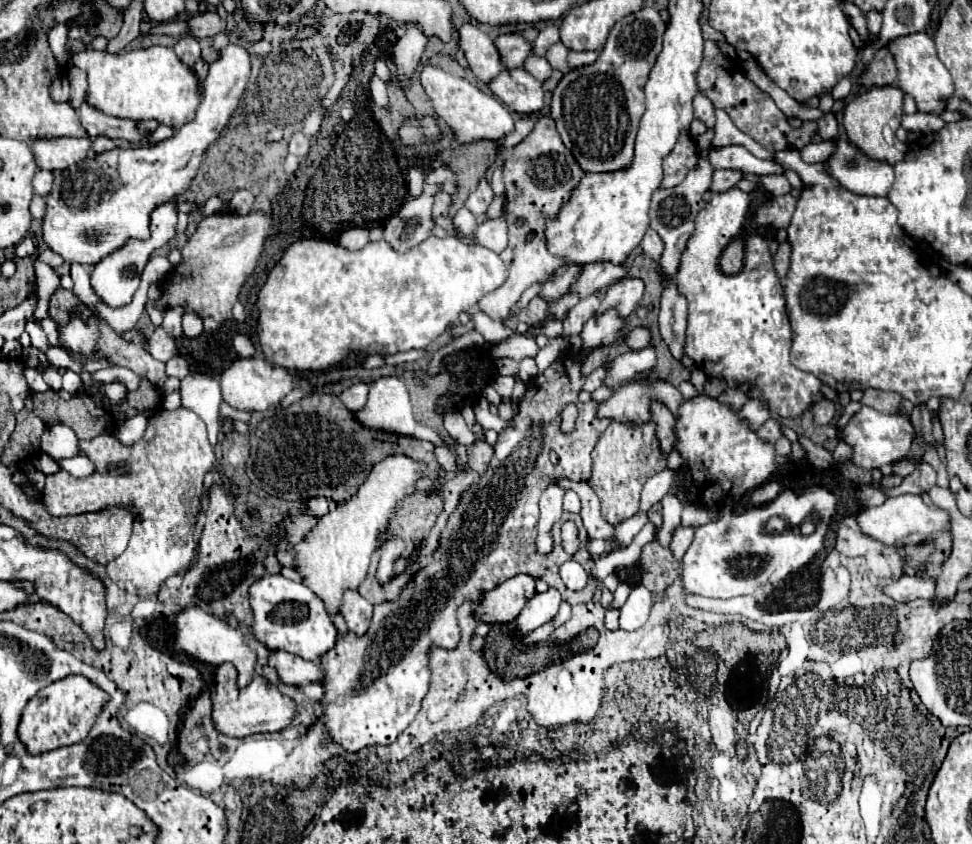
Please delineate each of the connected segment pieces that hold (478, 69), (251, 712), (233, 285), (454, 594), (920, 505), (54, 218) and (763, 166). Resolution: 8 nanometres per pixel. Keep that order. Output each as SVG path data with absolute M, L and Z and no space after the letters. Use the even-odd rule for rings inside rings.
M463 23L457 29L457 49L461 49L469 61L471 71L481 79L481 81L491 81L493 77L499 75L505 67L499 63L499 53L493 45L493 39L479 31L471 23Z
M223 663L215 671L215 687L213 687L213 721L215 727L229 737L247 737L253 733L271 733L285 729L297 709L291 697L283 695L275 685L271 685L265 677L255 675L253 681L245 687L237 687L237 669L229 663Z
M257 211L249 215L215 213L203 217L195 235L183 247L183 263L173 269L179 283L165 283L161 295L161 309L175 305L189 305L189 311L201 317L215 317L217 321L231 319L231 309L237 303L243 283L253 273L263 255L265 241L277 235L277 225L271 215Z
M567 351L565 361L555 361L549 369L531 379L533 383L527 385L527 393L519 401L519 413L509 421L509 427L499 433L495 455L481 475L481 483L467 489L457 509L451 513L439 537L439 547L433 551L433 561L411 577L397 601L375 605L365 635L357 637L349 631L337 641L335 649L321 657L321 667L325 671L323 685L327 689L321 701L323 721L333 741L341 743L347 751L357 753L367 745L389 745L415 719L429 687L429 651L433 647L457 647L461 639L457 609L463 601L479 603L487 591L519 573L543 579L571 605L593 599L599 581L591 575L595 557L587 551L589 537L579 514L563 513L561 521L555 523L555 551L549 557L539 555L535 547L541 493L561 477L587 481L593 465L591 451L609 425L607 419L597 417L599 401L579 401L579 391L585 383L581 365L583 361L579 355ZM571 401L577 401L581 413L575 433L567 437L561 433L559 421L563 407ZM551 451L559 455L557 465L549 461ZM569 519L575 521L581 531L581 551L573 555L573 561L581 563L589 575L587 585L579 591L569 591L559 575L559 567L571 559L561 547L561 525Z
M911 493L891 497L879 507L863 509L857 515L857 521L859 521L859 527L863 529L863 533L867 533L869 537L873 537L877 541L883 541L887 545L897 545L897 547L923 543L923 541L931 539L933 533L951 529L951 517L945 509L941 509L937 505L927 505L921 499L921 495L911 495Z
M229 45L227 49L221 51L219 59L215 63L211 63L209 75L203 81L205 97L195 113L195 119L185 123L181 129L177 129L173 137L159 141L155 145L147 145L147 147L111 149L111 151L99 153L99 155L87 157L87 159L79 161L77 165L57 173L55 185L53 185L51 193L47 195L47 215L43 219L45 243L69 263L95 265L109 253L121 249L121 245L125 245L125 241L129 241L129 239L141 239L141 241L149 239L149 215L153 213L153 209L157 205L171 203L171 201L175 201L175 197L183 195L189 189L189 185L203 161L203 153L221 135L221 131L229 123L231 115L235 113L239 97L243 95L245 85L249 81L249 73L251 73L249 49L245 49L241 45Z
M741 145L711 147L709 161L713 169L739 169L743 173L757 173L757 175L783 175L783 167L779 163L757 159Z

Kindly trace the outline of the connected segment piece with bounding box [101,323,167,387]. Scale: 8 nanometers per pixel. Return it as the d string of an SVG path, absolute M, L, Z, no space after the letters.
M107 323L101 325L101 355L107 357L113 365L121 365L135 373L147 375L147 379L157 387L163 387L167 379L165 363L153 359L139 343L125 341L119 333L109 329Z

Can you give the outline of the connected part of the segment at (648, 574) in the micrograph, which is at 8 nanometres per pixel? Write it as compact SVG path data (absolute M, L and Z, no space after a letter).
M655 541L655 549L653 547L643 549L641 567L643 567L641 581L653 593L665 591L679 575L679 561L675 561L671 551L661 547L657 541Z

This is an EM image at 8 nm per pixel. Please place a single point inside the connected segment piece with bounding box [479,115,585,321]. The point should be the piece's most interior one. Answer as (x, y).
(539, 173)

